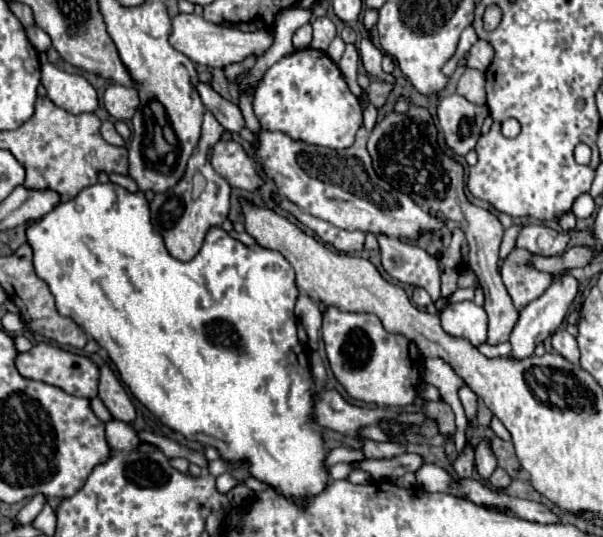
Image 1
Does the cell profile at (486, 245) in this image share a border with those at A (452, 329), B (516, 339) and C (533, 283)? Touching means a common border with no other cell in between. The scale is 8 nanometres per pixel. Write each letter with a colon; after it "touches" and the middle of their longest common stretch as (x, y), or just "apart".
A: touches (487, 322)
B: touches (513, 326)
C: touches (507, 291)

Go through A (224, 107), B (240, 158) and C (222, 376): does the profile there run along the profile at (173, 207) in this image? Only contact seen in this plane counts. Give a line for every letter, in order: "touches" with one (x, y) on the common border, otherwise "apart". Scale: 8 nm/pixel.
A: touches (215, 118)
B: touches (213, 167)
C: touches (164, 242)

